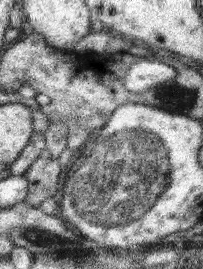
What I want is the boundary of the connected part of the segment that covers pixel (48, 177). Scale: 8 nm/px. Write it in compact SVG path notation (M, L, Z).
M45 149L35 163L24 173L28 182L28 194L25 196L24 202L31 207L39 205L53 197L59 190L59 176L61 175L61 167L57 158L53 158L49 150Z

